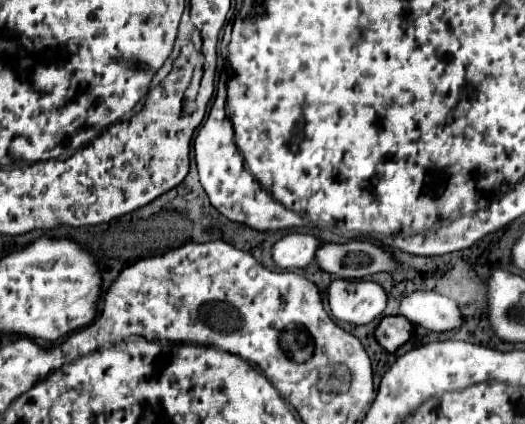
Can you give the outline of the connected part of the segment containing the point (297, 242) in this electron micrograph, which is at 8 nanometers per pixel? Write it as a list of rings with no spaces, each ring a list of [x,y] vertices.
[[[291,233],[275,243],[273,247],[273,261],[281,269],[303,269],[315,261],[317,249],[323,241],[315,239],[313,235]]]

